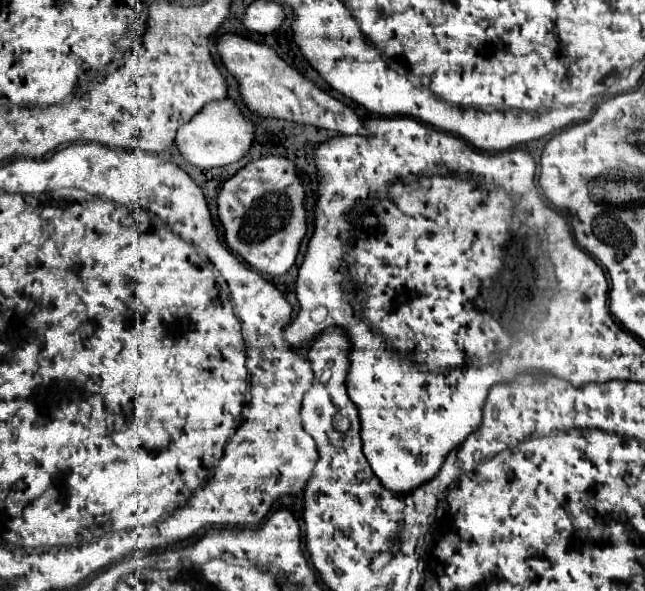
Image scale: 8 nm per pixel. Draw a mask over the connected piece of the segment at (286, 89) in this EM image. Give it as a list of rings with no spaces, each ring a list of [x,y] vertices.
[[[232,33],[222,35],[216,47],[226,69],[238,79],[242,99],[250,111],[256,111],[264,117],[278,117],[302,125],[330,129],[340,135],[368,135],[364,121],[354,113],[354,109],[288,65],[280,55],[276,55],[272,47]]]

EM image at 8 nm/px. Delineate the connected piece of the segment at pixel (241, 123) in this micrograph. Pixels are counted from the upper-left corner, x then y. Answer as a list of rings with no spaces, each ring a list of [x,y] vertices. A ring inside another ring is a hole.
[[[226,97],[222,101],[212,101],[212,103],[204,105],[204,109],[200,113],[196,113],[192,117],[192,121],[184,123],[178,129],[176,145],[182,153],[182,157],[200,169],[224,167],[224,165],[230,165],[230,163],[242,159],[250,151],[250,147],[254,143],[254,131],[256,131],[254,123],[242,113],[238,103],[230,97]]]

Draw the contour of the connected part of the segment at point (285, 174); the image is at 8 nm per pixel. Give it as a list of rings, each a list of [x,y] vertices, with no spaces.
[[[270,155],[250,161],[224,183],[218,195],[218,217],[230,249],[256,271],[284,275],[296,263],[300,241],[308,229],[304,201],[304,181],[290,159]]]

